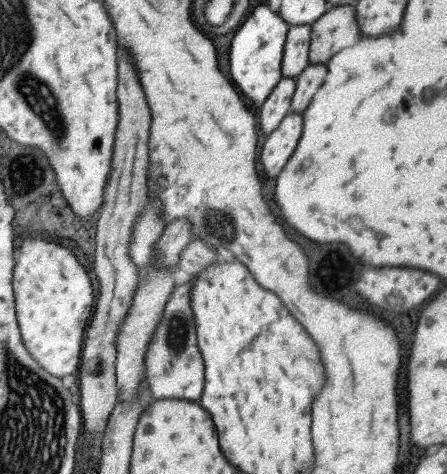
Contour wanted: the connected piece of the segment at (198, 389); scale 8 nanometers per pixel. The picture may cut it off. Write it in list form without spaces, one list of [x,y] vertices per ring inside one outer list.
[[[192,279],[179,286],[175,285],[167,303],[163,306],[163,314],[155,326],[155,332],[147,342],[146,380],[154,400],[169,398],[197,402],[203,390],[203,360],[197,348],[195,322],[191,305],[188,304],[191,283]]]

